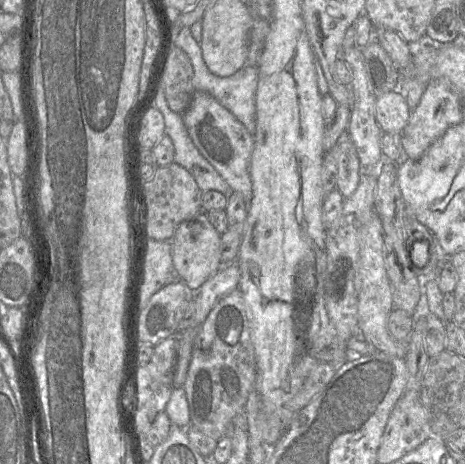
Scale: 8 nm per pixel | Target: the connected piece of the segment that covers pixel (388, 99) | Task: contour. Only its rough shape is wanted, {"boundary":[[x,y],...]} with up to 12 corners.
{"boundary":[[399,91],[376,102],[384,133],[401,133],[412,110]]}

